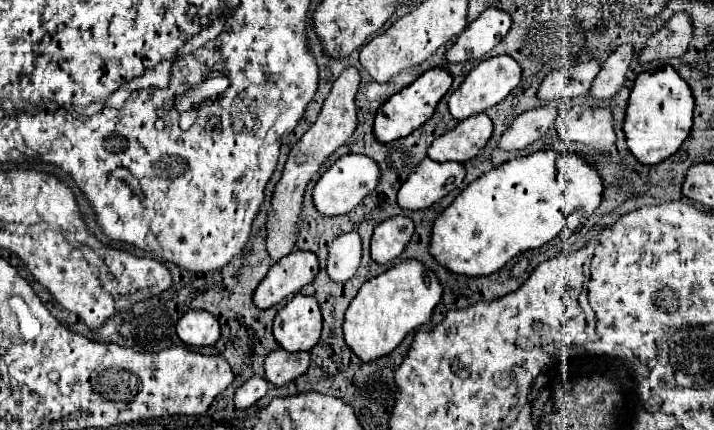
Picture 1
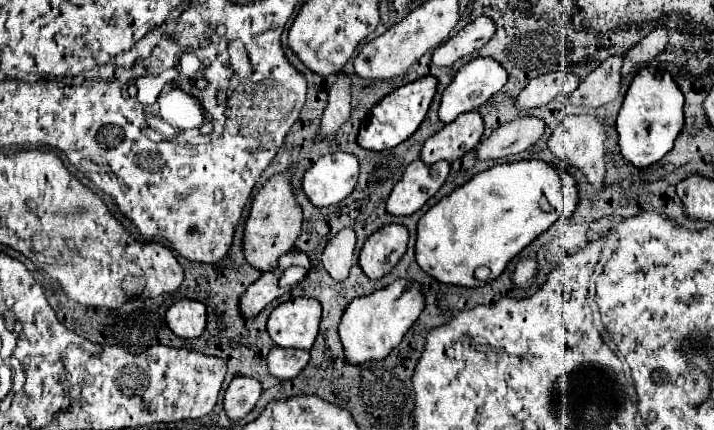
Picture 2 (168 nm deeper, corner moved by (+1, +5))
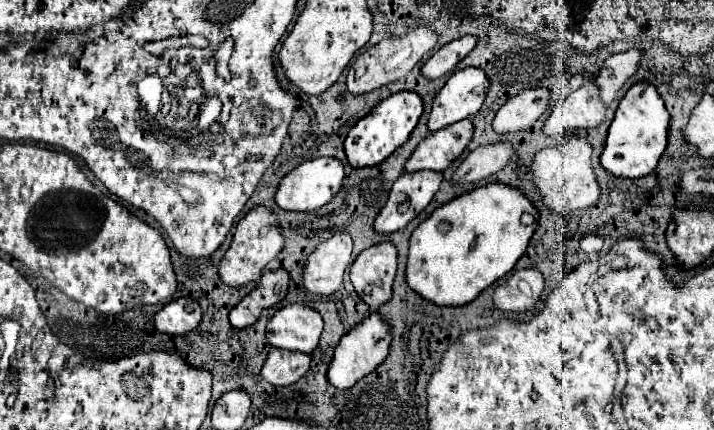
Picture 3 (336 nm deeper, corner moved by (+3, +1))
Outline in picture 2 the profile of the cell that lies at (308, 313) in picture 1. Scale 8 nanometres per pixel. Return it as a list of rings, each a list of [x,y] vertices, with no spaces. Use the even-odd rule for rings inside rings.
[[[291,298],[269,316],[267,332],[277,346],[309,350],[317,338],[321,304],[315,298]]]

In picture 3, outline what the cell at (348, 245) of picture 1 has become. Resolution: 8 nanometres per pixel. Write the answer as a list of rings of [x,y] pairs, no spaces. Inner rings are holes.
[[[347,232],[323,240],[303,262],[303,288],[315,296],[331,296],[341,286],[349,262],[351,236]]]

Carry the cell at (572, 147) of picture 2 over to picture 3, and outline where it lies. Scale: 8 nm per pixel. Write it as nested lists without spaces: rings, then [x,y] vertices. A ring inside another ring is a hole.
[[[567,138],[557,146],[543,148],[535,156],[531,164],[531,176],[533,176],[531,180],[541,196],[541,202],[549,212],[565,216],[575,210],[591,208],[597,202],[601,190],[595,180],[595,172],[591,168],[591,152],[593,148],[585,138]]]

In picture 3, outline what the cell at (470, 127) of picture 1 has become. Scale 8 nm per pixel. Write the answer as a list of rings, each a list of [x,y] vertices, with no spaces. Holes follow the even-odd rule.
[[[461,120],[457,124],[451,124],[449,128],[429,134],[411,154],[409,162],[405,164],[405,172],[417,170],[443,172],[445,168],[451,166],[453,160],[461,156],[471,136],[473,136],[471,120]]]

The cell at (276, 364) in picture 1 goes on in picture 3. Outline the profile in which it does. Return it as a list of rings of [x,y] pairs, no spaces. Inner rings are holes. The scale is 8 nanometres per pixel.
[[[271,348],[261,368],[261,376],[273,386],[289,386],[309,370],[309,362],[311,362],[311,356],[305,352]]]

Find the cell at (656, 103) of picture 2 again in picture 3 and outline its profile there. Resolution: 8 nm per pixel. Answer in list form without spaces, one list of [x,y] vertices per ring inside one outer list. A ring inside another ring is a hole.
[[[633,84],[615,110],[615,118],[609,126],[605,148],[601,154],[601,166],[619,178],[641,178],[647,176],[659,162],[667,148],[669,112],[653,84]]]

